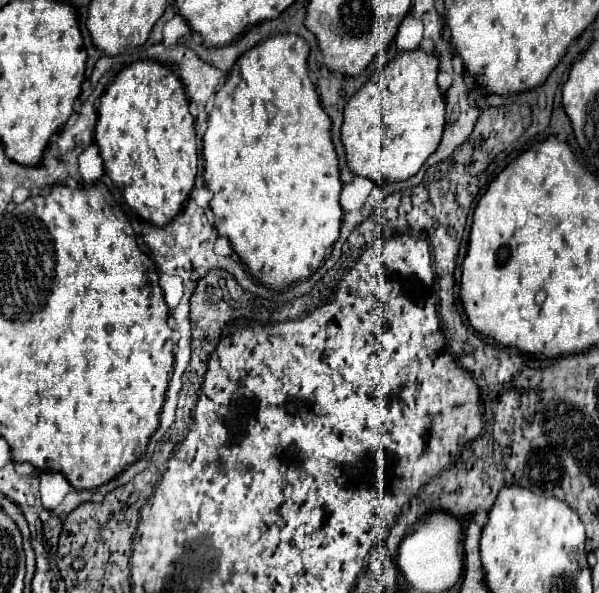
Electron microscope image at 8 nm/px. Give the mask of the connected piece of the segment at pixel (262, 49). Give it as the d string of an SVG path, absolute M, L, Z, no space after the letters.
M279 34L273 36L269 40L265 40L263 44L257 44L255 48L251 48L249 52L245 52L239 60L237 66L233 66L231 74L227 76L223 88L215 94L215 108L207 120L207 132L203 134L203 162L205 162L205 186L211 190L213 198L209 202L209 208L215 216L215 230L219 236L225 236L233 248L233 252L241 258L241 262L247 266L249 274L253 276L253 280L257 284L263 284L275 292L281 292L285 288L289 288L291 284L299 282L299 280L307 280L309 276L315 274L315 270L321 266L321 262L325 260L327 248L331 248L337 238L339 238L339 228L341 228L341 218L343 218L343 210L339 204L339 192L341 192L341 180L339 180L339 160L331 142L331 120L325 114L319 94L313 86L313 82L309 80L309 72L307 72L307 42L303 38L299 38L297 34Z

